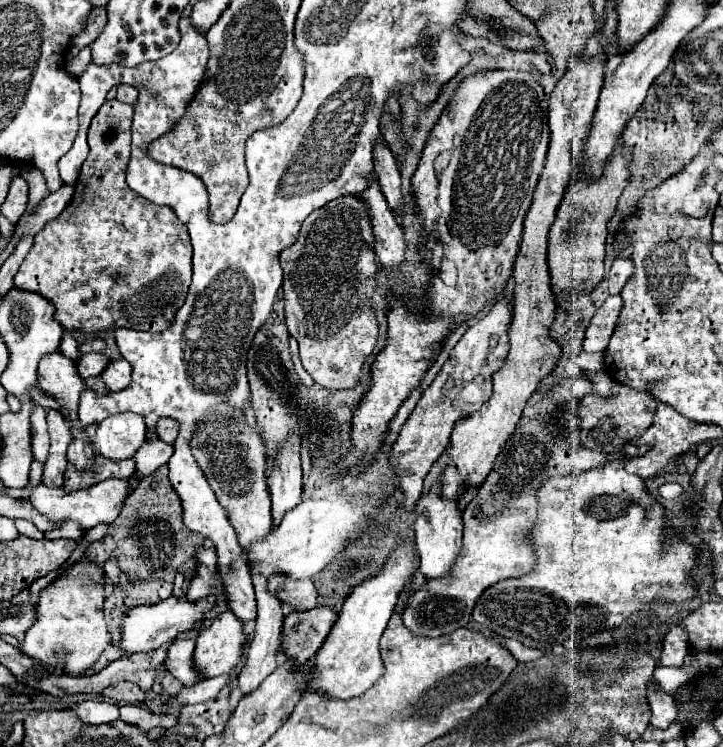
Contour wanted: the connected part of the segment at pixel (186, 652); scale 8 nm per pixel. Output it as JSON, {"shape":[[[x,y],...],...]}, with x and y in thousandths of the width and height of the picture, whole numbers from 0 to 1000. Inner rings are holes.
{"shape":[[[268,855],[241,858],[235,861],[230,871],[230,896],[252,914],[252,917],[268,917],[277,912],[274,898],[266,890],[266,874],[268,874]]]}

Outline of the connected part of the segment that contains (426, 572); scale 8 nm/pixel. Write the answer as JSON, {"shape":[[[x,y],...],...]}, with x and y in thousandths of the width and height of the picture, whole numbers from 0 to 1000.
{"shape":[[[598,652],[592,663],[584,663],[575,671],[573,687],[575,687],[573,714],[575,714],[575,735],[581,740],[581,767],[592,775],[614,772],[620,762],[628,756],[633,738],[639,732],[639,687],[633,681],[633,673],[606,665],[606,652]]]}

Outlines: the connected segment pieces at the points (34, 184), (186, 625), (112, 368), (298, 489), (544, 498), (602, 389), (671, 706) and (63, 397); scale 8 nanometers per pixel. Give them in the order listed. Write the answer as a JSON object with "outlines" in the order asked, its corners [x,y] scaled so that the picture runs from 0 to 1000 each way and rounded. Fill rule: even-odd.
{"outlines":[[[[41,221],[41,224],[33,224],[28,229],[28,234],[39,242],[39,250],[41,250],[36,285],[44,285],[47,277],[53,277],[53,269],[58,269],[58,264],[64,264],[64,258],[69,258],[69,256],[64,250],[64,240],[61,240],[61,234],[58,234],[55,226],[50,226],[50,224]]],[[[302,778],[290,797],[279,805],[260,805],[257,799],[243,799],[243,797],[235,797],[232,802],[227,805],[219,805],[213,810],[191,810],[191,813],[183,813],[177,815],[177,821],[172,823],[169,834],[166,834],[166,842],[169,842],[169,855],[166,855],[166,869],[172,871],[172,877],[185,877],[185,874],[210,874],[216,869],[221,869],[224,863],[230,863],[232,858],[243,855],[249,847],[257,847],[263,842],[268,842],[271,834],[285,834],[285,831],[293,831],[293,826],[285,826],[285,821],[290,815],[296,815],[296,810],[302,807],[302,799],[310,794],[310,783],[307,778]]],[[[172,478],[158,481],[141,497],[141,507],[144,507],[144,513],[147,513],[147,518],[152,523],[174,521],[180,515],[180,507],[183,507],[183,491],[180,491],[180,486]]],[[[398,582],[398,590],[385,604],[376,622],[371,652],[376,663],[376,695],[385,703],[396,684],[418,671],[418,622],[415,622],[415,582]]],[[[866,593],[860,598],[860,606],[863,612],[860,614],[852,614],[852,617],[841,617],[838,622],[830,622],[827,628],[816,628],[811,633],[802,633],[802,636],[788,636],[788,639],[758,639],[758,644],[752,644],[747,652],[744,652],[744,687],[741,687],[741,703],[730,719],[730,727],[739,732],[739,740],[741,740],[741,756],[733,767],[722,770],[722,772],[711,772],[711,775],[697,775],[697,778],[689,778],[686,783],[675,786],[658,805],[658,813],[653,818],[653,831],[656,834],[664,834],[669,839],[675,839],[678,845],[689,847],[692,853],[705,853],[705,855],[716,855],[722,863],[728,866],[741,866],[741,869],[761,869],[769,858],[772,861],[783,861],[786,855],[808,855],[808,853],[816,853],[822,847],[827,847],[835,839],[855,839],[866,826],[871,826],[877,818],[882,818],[891,807],[902,805],[902,802],[918,802],[918,805],[932,805],[932,807],[941,807],[941,805],[949,805],[949,802],[957,802],[963,797],[963,786],[957,780],[957,762],[960,756],[965,754],[963,748],[963,735],[946,724],[929,724],[929,730],[921,730],[918,727],[918,681],[916,676],[893,657],[893,649],[891,644],[882,639],[882,636],[874,636],[874,633],[866,633],[863,622],[866,617],[893,606],[899,601],[899,596],[877,596],[877,593]]],[[[827,497],[827,499],[811,499],[811,505],[819,510],[822,515],[822,526],[827,526],[830,531],[835,534],[844,534],[846,531],[846,515],[849,515],[849,507],[835,499],[835,497]]],[[[899,909],[896,912],[896,928],[893,928],[893,936],[899,941],[899,952],[902,952],[902,960],[899,960],[899,971],[902,973],[910,973],[910,976],[921,976],[932,963],[935,963],[935,938],[927,928],[918,928],[910,922],[907,912]]],[[[69,473],[69,478],[58,478],[53,486],[53,515],[94,548],[94,564],[108,561],[108,537],[119,513],[108,505],[102,483],[91,483],[86,473]]]]}

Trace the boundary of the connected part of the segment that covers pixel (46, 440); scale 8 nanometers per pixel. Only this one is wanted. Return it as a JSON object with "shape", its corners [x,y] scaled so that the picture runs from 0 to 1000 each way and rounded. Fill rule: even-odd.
{"shape":[[[50,542],[47,553],[41,553],[41,564],[44,564],[44,609],[55,620],[61,620],[69,598],[69,585],[64,574],[64,550],[55,542]]]}

